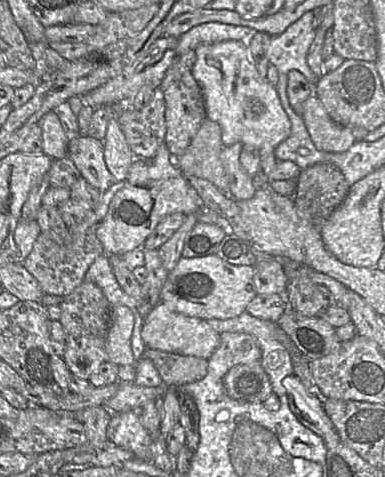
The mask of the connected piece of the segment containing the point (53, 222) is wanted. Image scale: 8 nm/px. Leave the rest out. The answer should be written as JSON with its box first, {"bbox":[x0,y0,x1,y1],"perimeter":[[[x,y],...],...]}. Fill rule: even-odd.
{"bbox":[22,180,125,296],"perimeter":[[[125,180],[113,182],[102,193],[92,213],[82,223],[72,228],[65,225],[57,206],[40,206],[37,212],[37,222],[41,233],[22,264],[36,278],[44,294],[67,296],[84,281],[93,262],[105,254],[105,249],[96,232],[107,214],[113,197],[125,184]]]}

